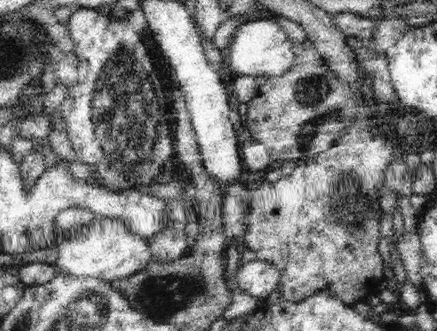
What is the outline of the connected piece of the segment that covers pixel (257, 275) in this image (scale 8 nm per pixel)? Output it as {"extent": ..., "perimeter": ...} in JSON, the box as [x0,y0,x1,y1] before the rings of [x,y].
{"extent":[236,260,282,300],"perimeter":[[[262,260],[240,264],[238,274],[236,274],[238,288],[244,290],[246,296],[256,296],[256,298],[264,298],[264,300],[274,290],[278,290],[280,278],[282,278],[280,270],[274,264],[262,262]]]}

